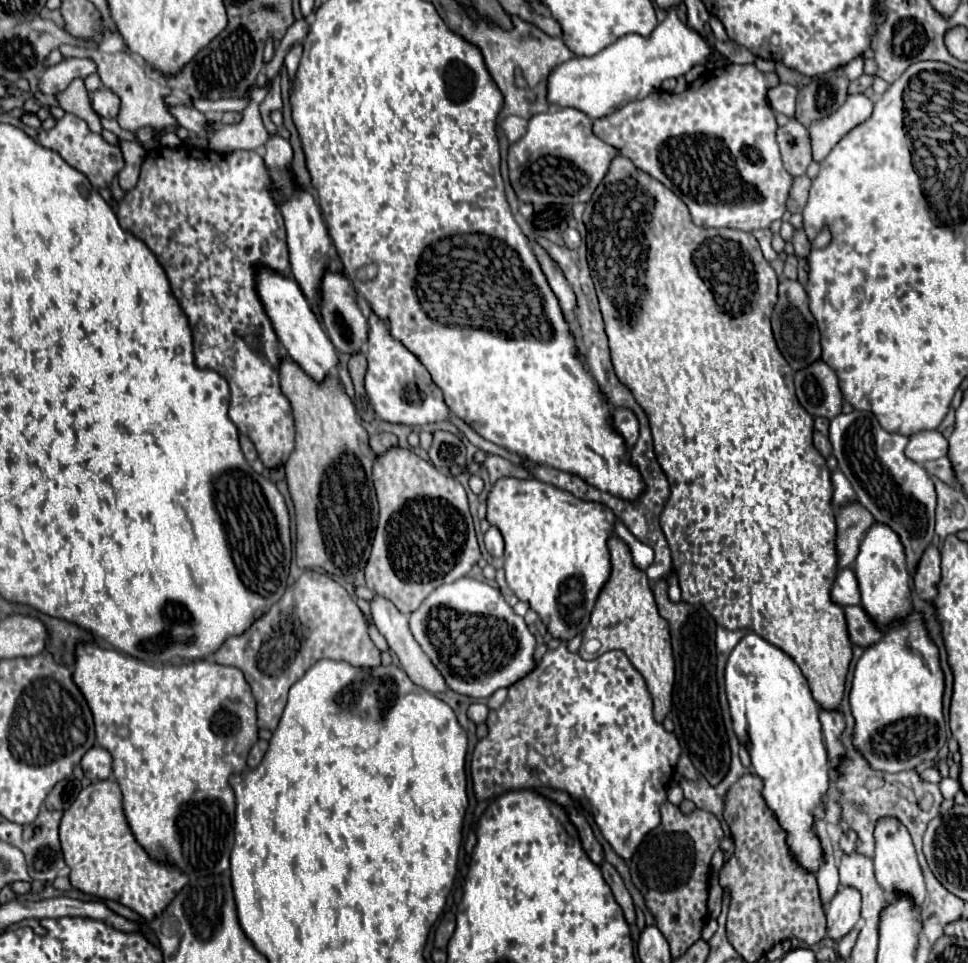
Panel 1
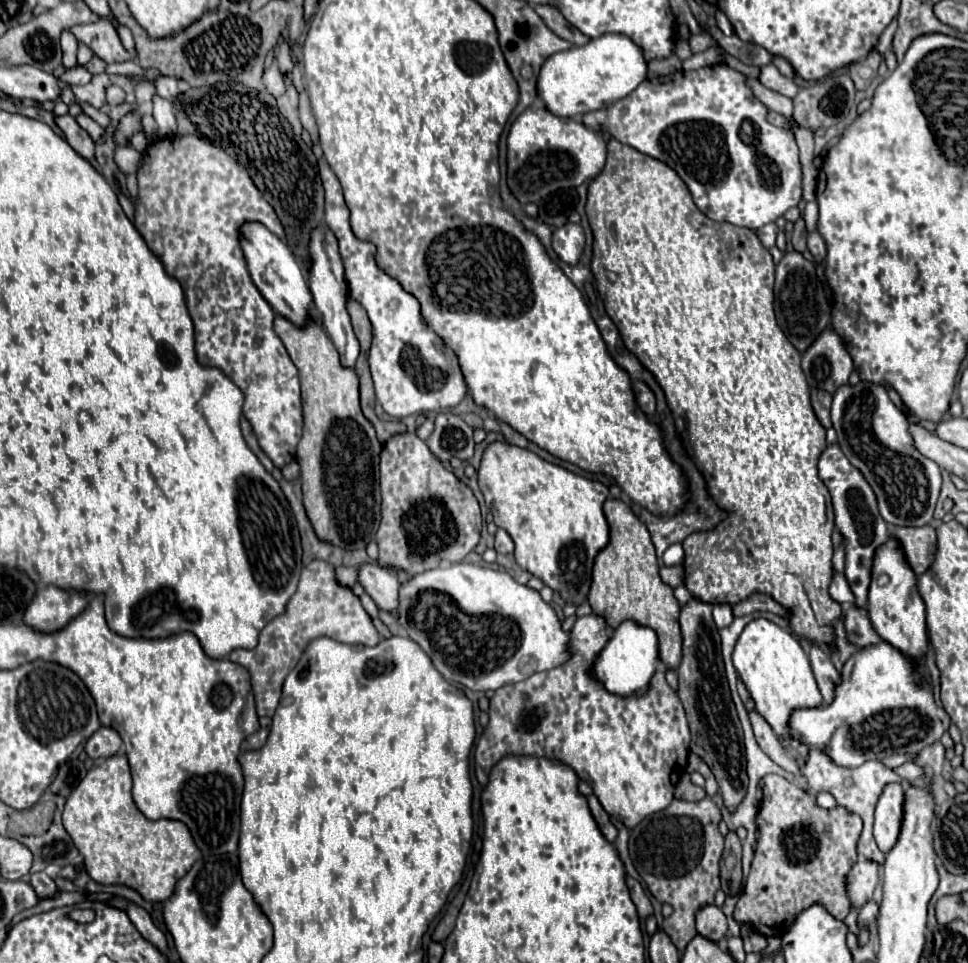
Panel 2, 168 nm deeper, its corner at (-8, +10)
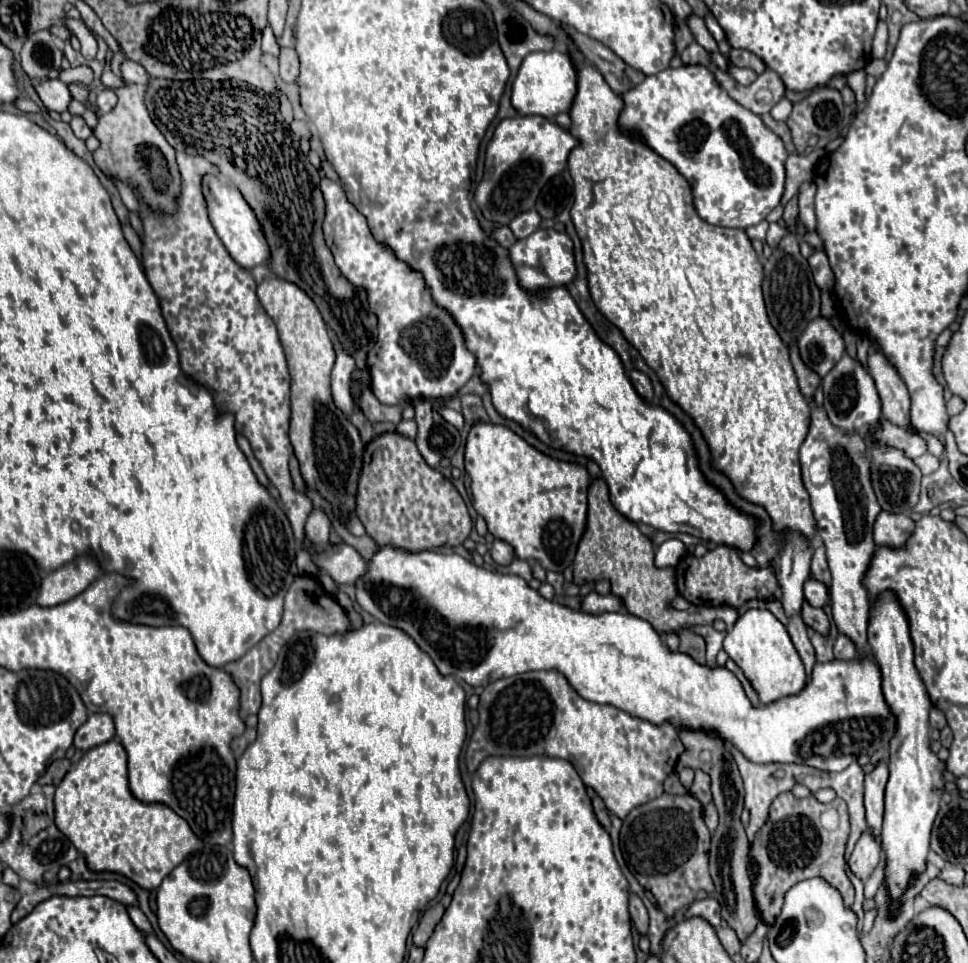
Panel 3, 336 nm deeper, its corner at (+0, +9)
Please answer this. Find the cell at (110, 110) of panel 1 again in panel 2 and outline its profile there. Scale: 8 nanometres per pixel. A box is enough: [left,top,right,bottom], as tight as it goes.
[107,86,125,106]

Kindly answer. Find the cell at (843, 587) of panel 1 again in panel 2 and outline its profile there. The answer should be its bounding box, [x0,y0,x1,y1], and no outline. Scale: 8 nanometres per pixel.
[829,574,855,606]

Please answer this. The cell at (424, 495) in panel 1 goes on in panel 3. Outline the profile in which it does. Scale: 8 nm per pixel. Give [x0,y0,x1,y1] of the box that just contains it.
[357,433,473,551]

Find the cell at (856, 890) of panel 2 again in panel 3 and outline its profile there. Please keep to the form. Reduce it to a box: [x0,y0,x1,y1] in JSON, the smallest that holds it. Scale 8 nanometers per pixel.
[849,831,881,881]

